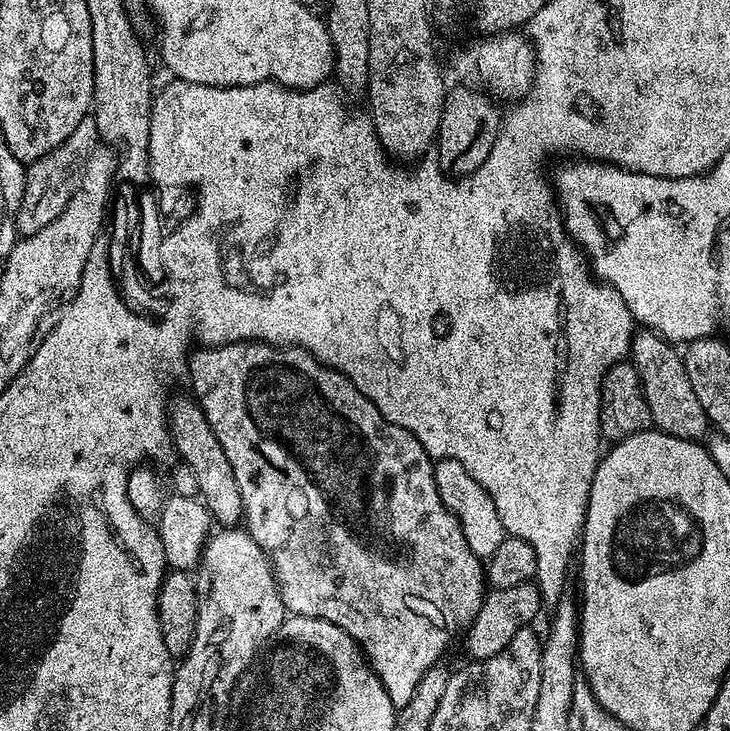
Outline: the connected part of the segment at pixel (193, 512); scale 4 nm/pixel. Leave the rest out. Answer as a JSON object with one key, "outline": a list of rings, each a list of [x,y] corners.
{"outline":[[[142,464],[133,468],[127,478],[127,497],[137,513],[148,518],[158,512],[154,527],[162,542],[165,563],[173,571],[191,571],[195,569],[203,556],[204,546],[212,530],[212,517],[203,501],[197,497],[182,498],[175,494],[168,495],[162,505],[162,494],[158,490],[158,478]]]}

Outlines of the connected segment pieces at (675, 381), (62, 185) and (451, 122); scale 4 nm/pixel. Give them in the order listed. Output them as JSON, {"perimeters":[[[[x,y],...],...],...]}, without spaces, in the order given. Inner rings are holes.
{"perimeters":[[[[640,330],[633,335],[630,349],[630,362],[638,372],[642,394],[650,410],[651,427],[658,432],[665,432],[683,440],[703,441],[709,435],[710,425],[690,378],[686,378],[684,361],[681,353],[676,352],[671,343],[656,332]]],[[[86,118],[78,122],[78,126],[74,126],[74,134],[70,134],[70,138],[62,142],[62,146],[50,150],[50,154],[27,165],[24,173],[23,200],[16,212],[16,231],[21,237],[33,236],[38,230],[44,229],[50,222],[57,220],[72,196],[73,180],[78,169],[88,159],[89,152],[97,147],[97,144],[95,119]]],[[[472,86],[456,87],[460,88],[453,92],[451,89],[445,95],[440,131],[436,133],[434,141],[434,156],[440,165],[440,171],[452,178],[468,176],[482,162],[486,162],[490,150],[494,150],[494,142],[502,123],[502,112],[495,108],[497,105],[483,91]]]]}

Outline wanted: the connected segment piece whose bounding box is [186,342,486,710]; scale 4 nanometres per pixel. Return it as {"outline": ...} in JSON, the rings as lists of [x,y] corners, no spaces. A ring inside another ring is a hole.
{"outline":[[[259,342],[200,346],[187,357],[187,372],[192,379],[192,388],[196,391],[195,399],[206,414],[206,422],[210,422],[214,438],[218,438],[222,451],[226,453],[226,459],[234,469],[238,494],[242,494],[243,527],[268,555],[285,609],[293,616],[322,618],[346,630],[346,634],[350,634],[350,638],[363,652],[369,668],[382,682],[386,694],[390,694],[392,705],[398,710],[406,706],[406,702],[414,696],[418,682],[422,682],[422,674],[443,661],[440,659],[443,658],[444,651],[451,646],[456,631],[459,628],[460,631],[467,629],[478,614],[486,595],[485,561],[470,550],[455,514],[439,497],[433,472],[433,457],[429,456],[422,442],[418,442],[418,438],[414,438],[410,430],[402,430],[402,426],[391,424],[377,410],[374,402],[363,396],[341,372],[328,367],[316,356],[311,356],[305,348]]]}

